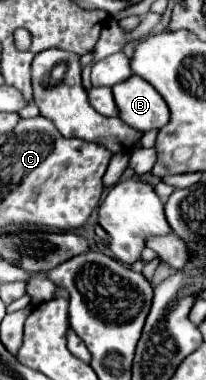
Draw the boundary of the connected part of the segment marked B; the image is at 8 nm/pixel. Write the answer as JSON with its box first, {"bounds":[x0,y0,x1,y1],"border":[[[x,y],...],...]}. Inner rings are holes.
{"bounds":[112,75,170,133],"border":[[[138,75],[114,85],[112,93],[120,119],[140,133],[162,129],[170,121],[170,111],[164,97]]]}

